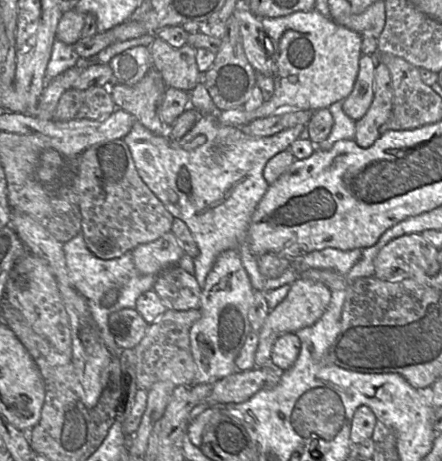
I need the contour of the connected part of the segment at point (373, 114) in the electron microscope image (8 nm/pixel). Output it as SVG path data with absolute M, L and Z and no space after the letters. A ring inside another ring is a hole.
M377 63L374 70L374 96L367 113L355 123L354 141L361 148L371 147L380 136L380 127L384 125L392 110L393 88L391 75L383 63Z

